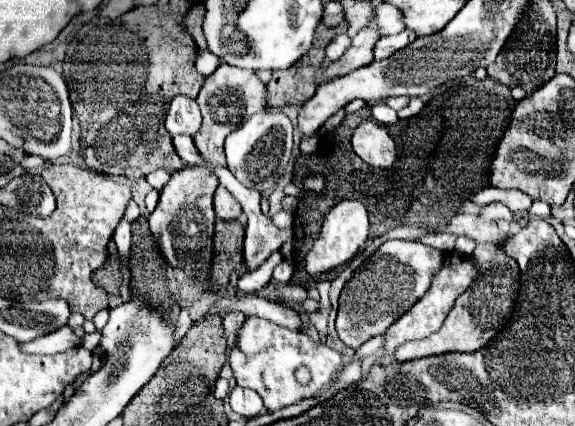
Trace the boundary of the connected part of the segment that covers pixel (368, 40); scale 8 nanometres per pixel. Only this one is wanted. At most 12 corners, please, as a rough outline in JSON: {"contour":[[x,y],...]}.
{"contour":[[374,25],[352,37],[338,63],[326,67],[322,81],[348,75],[374,61],[380,35]]}

